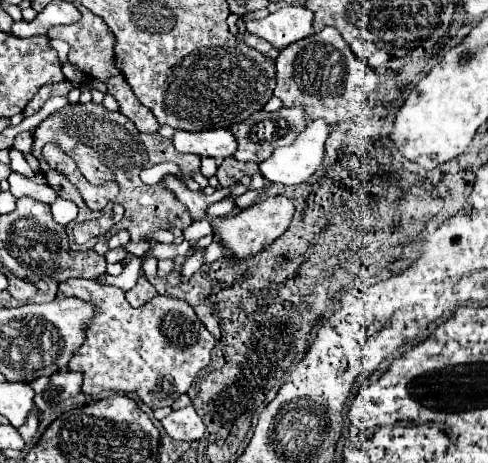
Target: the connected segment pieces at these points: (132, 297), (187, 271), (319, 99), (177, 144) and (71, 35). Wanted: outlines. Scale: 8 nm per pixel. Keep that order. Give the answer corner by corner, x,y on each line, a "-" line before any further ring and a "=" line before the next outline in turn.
140,276
140,278
138,278
138,282
136,282
136,286
134,286
132,290
128,290
128,292
126,292
126,300
130,302
130,306
138,308
138,306
142,306
142,304
150,302
156,294
158,294
158,292
154,290
154,286
152,286
144,276
=
204,250
194,252
194,254
190,254
190,256
186,258
186,262
184,262
182,270
180,270
180,278
182,278
182,282
188,282
188,280
190,280
190,276
200,268
200,264
198,264
198,262
202,262
202,254
204,254
=
332,26
286,46
276,58
276,70
278,84
274,96
278,96
286,108
302,106
308,120
322,118
326,124
338,124
358,116
378,86
378,74
354,58
352,48
=
176,130
172,136
172,144
178,152
190,152
200,158
228,158
236,150
236,138
232,132
220,130
206,130
206,132
182,132
=
74,2
74,6
80,10
82,18
74,24
66,24
66,26
52,26
48,30
50,38
60,38
64,42
70,44
70,52
68,52
68,60
80,68
88,78
96,78
96,80
106,80
114,74
120,74
116,64
114,64
114,36
110,32
110,28
106,26
106,22
100,20
100,16
92,14
88,8
84,8
82,4

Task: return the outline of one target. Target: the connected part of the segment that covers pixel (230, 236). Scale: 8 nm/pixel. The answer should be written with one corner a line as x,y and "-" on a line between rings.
274,196
258,204
252,204
234,216
214,218
212,230
220,238
220,244
230,252
232,260
246,260
268,248
280,234
284,234
288,230
292,216
294,216
294,204
286,196

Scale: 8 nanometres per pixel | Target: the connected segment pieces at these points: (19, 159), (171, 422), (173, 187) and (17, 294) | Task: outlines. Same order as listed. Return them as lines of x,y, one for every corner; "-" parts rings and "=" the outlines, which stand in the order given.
13,146
9,147
10,153
10,167
13,171
25,175
29,178
34,178
35,173
24,159
24,155
20,154
20,151
16,150
=
192,406
170,412
166,418
162,418
162,426
170,438
180,440
180,442
200,440
206,430
204,422
198,418
198,414
=
172,174
164,176
162,182
164,182
166,190
170,190
184,206
188,206
188,210
190,210
190,214
192,214
194,220
204,218
204,216
206,216
206,206
208,206
210,202
218,202
218,200
224,196
222,190
214,192
212,196
206,196
206,194
202,194
202,192
192,192
186,184
182,184
182,180
178,180
178,178
172,176
=
8,278
8,292
10,296
14,296
16,300
30,300
34,294
36,294
36,288
34,284
30,282
24,282
24,280
18,280
18,278

